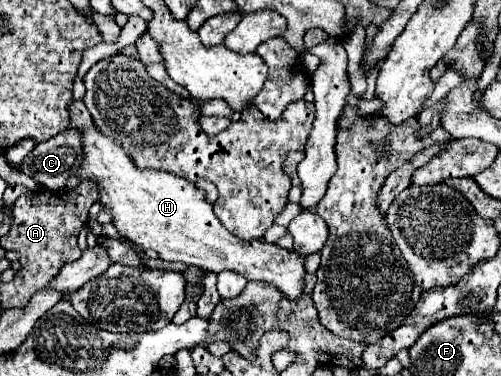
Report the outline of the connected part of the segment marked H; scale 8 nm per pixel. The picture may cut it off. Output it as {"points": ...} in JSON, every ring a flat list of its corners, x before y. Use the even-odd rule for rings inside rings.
{"points":[[80,100,70,104,70,128,82,130,84,162,78,176,72,176,66,186,74,188,82,180,96,180,100,186,100,202,112,210,112,222,120,236,126,236,144,250,158,252,162,260,182,262,186,266,194,264,216,274,232,270,246,280,274,284,288,300,298,300,298,296,302,296,306,268,304,258,298,256,298,252,262,240,240,240,222,226,212,204,204,200,204,192,192,182,170,172,138,170,128,154,94,126,90,112]]}

